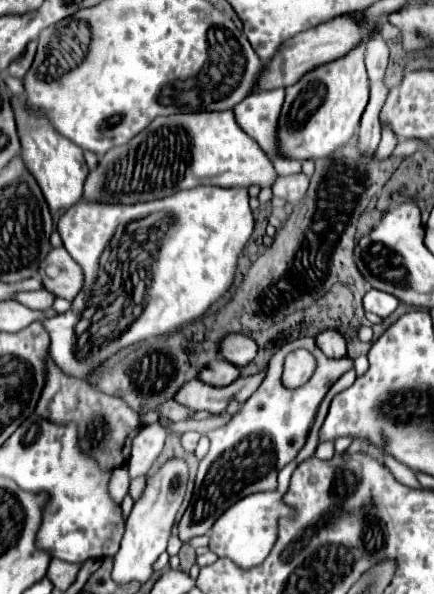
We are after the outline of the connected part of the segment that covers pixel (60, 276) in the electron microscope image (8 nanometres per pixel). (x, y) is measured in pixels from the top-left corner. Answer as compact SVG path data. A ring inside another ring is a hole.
M64 247L52 249L44 263L40 263L40 279L50 293L68 301L84 287L84 271Z

